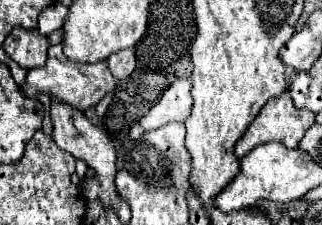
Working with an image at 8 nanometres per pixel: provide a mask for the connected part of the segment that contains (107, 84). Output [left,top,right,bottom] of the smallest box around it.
[22,44,116,110]

